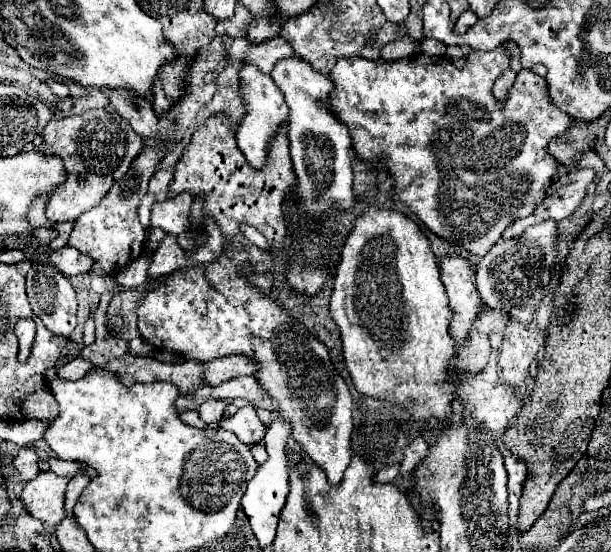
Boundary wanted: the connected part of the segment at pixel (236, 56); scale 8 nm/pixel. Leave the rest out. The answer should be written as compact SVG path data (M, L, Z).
M281 36L269 38L265 42L251 42L249 38L235 38L231 46L227 46L227 66L235 64L253 64L261 72L269 74L281 58L293 56L293 48Z

